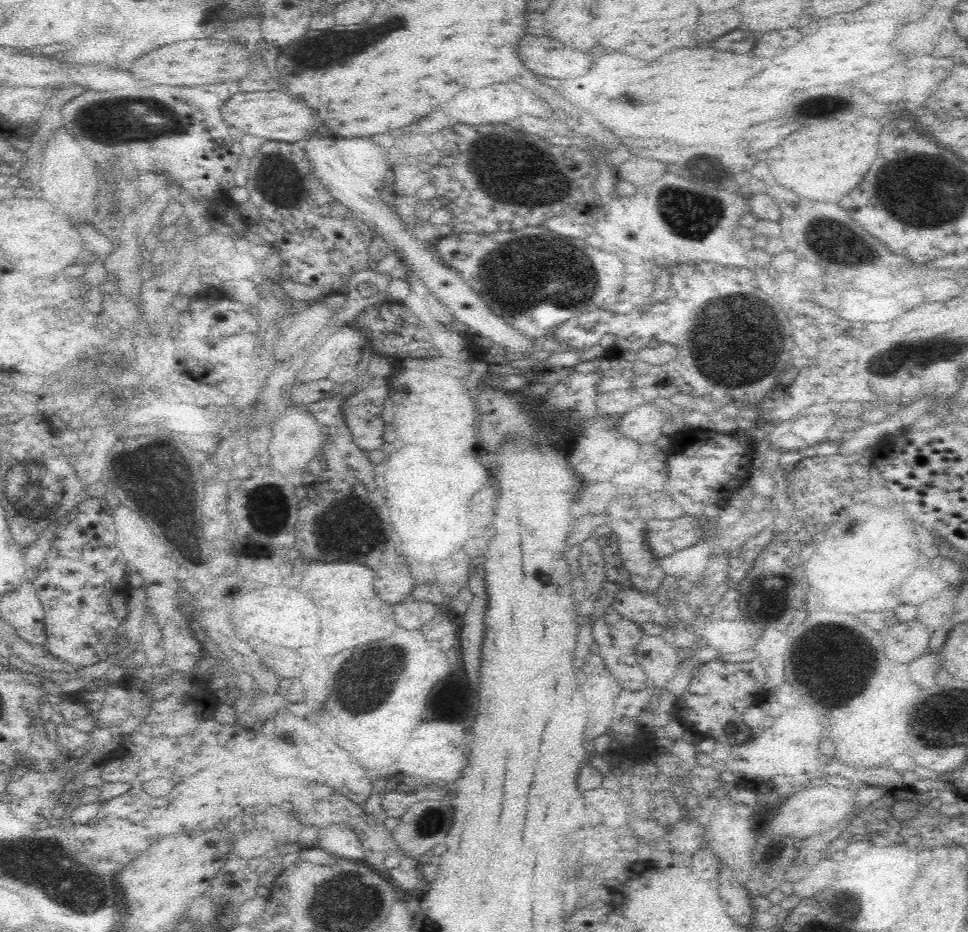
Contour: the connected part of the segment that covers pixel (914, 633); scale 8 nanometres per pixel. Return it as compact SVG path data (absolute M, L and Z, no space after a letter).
M917 618L898 621L885 631L885 655L898 664L909 664L926 652L930 635L928 627Z

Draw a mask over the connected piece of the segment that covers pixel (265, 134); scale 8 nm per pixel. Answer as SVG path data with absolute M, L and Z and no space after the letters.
M278 88L270 91L237 92L221 105L218 111L219 120L235 132L242 131L267 140L288 143L302 143L310 133L320 128L320 120L312 112L310 106L299 98L290 96L285 90Z

